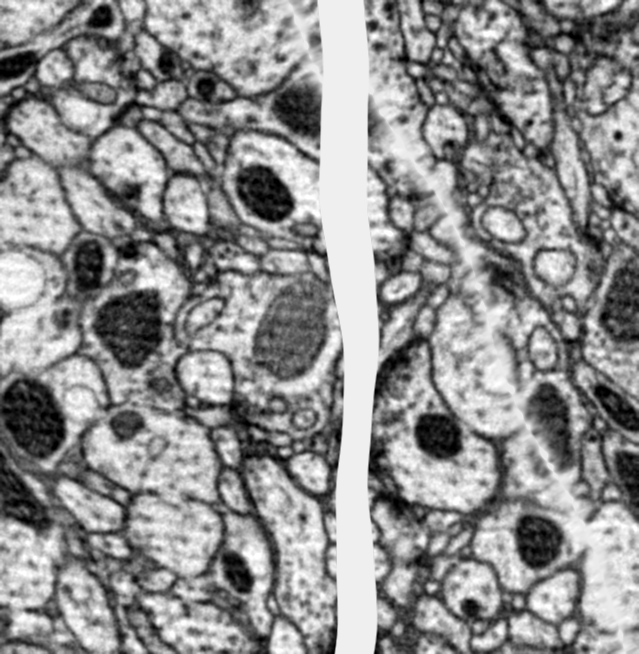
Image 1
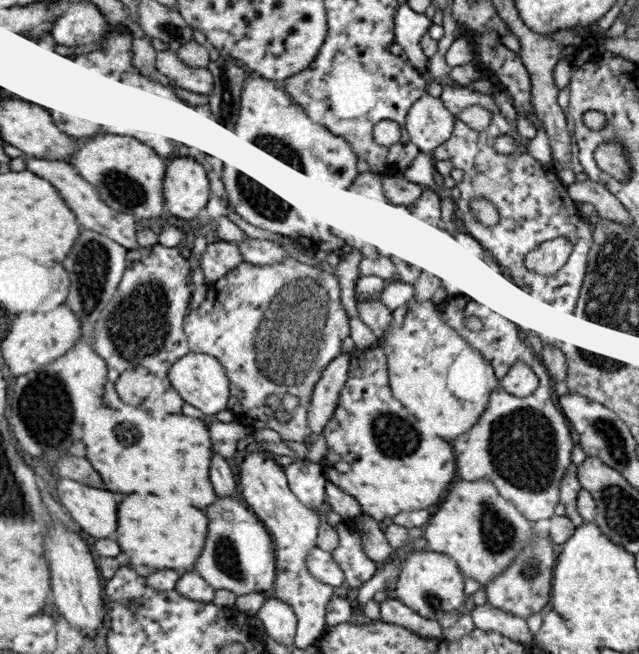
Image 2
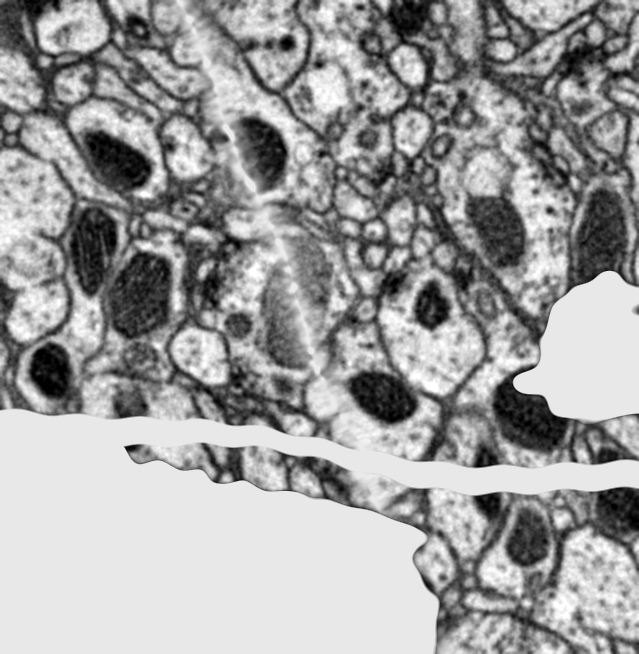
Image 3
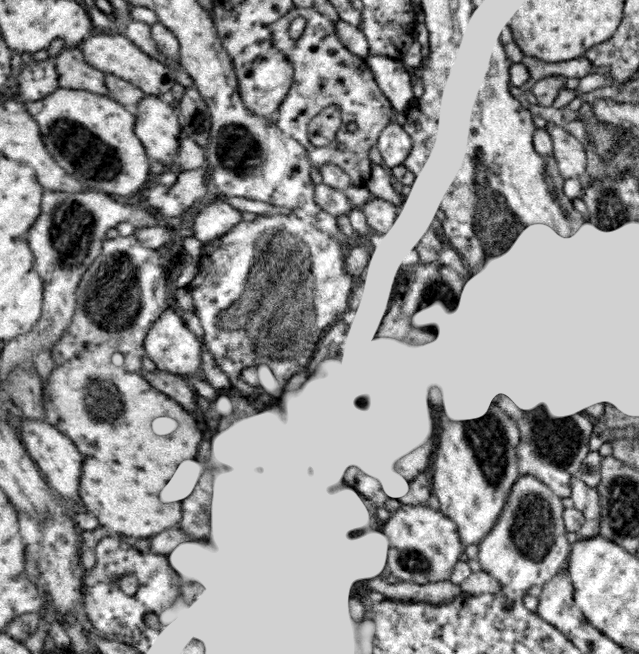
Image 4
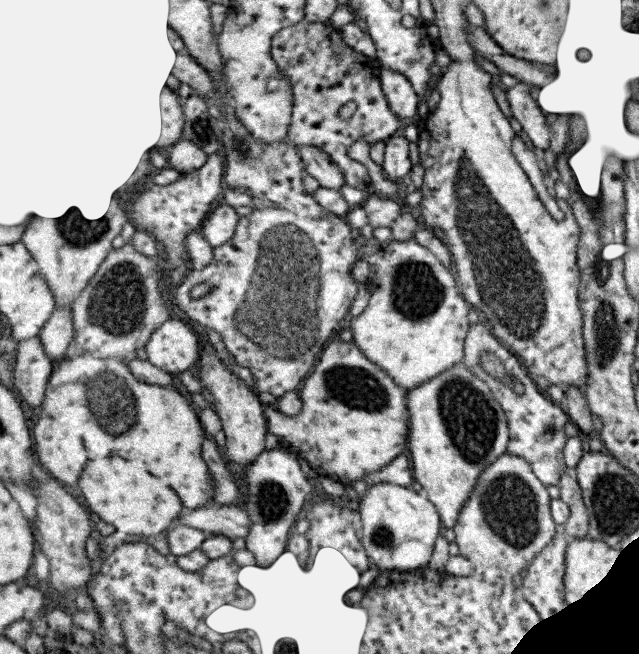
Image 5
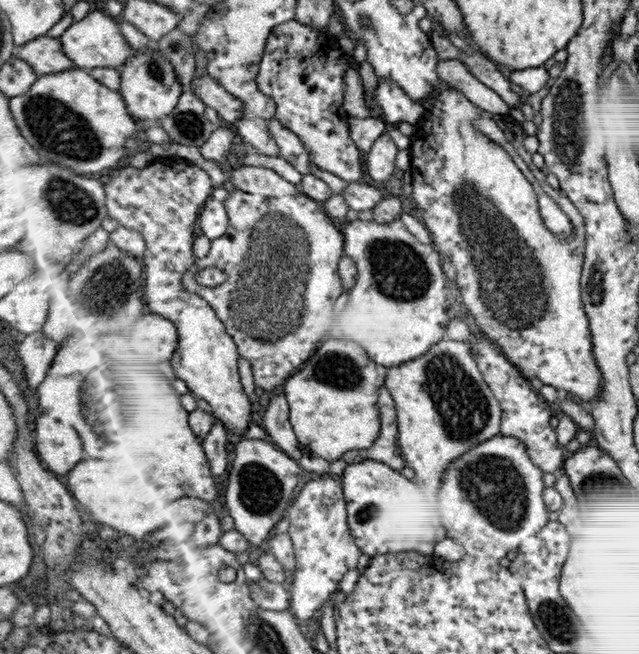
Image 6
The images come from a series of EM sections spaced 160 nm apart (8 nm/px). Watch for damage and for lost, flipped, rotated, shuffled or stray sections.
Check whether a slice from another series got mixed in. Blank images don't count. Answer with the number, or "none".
none

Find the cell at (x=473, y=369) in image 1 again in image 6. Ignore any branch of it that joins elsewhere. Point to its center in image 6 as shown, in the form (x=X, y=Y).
(x=398, y=309)

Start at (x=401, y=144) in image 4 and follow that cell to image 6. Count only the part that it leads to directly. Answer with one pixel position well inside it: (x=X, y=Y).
(x=380, y=161)

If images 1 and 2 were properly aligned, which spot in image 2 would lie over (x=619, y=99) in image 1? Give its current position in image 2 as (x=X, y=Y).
(x=613, y=97)

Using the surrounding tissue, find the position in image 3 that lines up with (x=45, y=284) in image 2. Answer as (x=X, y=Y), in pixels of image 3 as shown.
(x=54, y=263)

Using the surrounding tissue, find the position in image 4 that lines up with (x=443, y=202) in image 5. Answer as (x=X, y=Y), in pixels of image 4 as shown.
(x=456, y=209)

